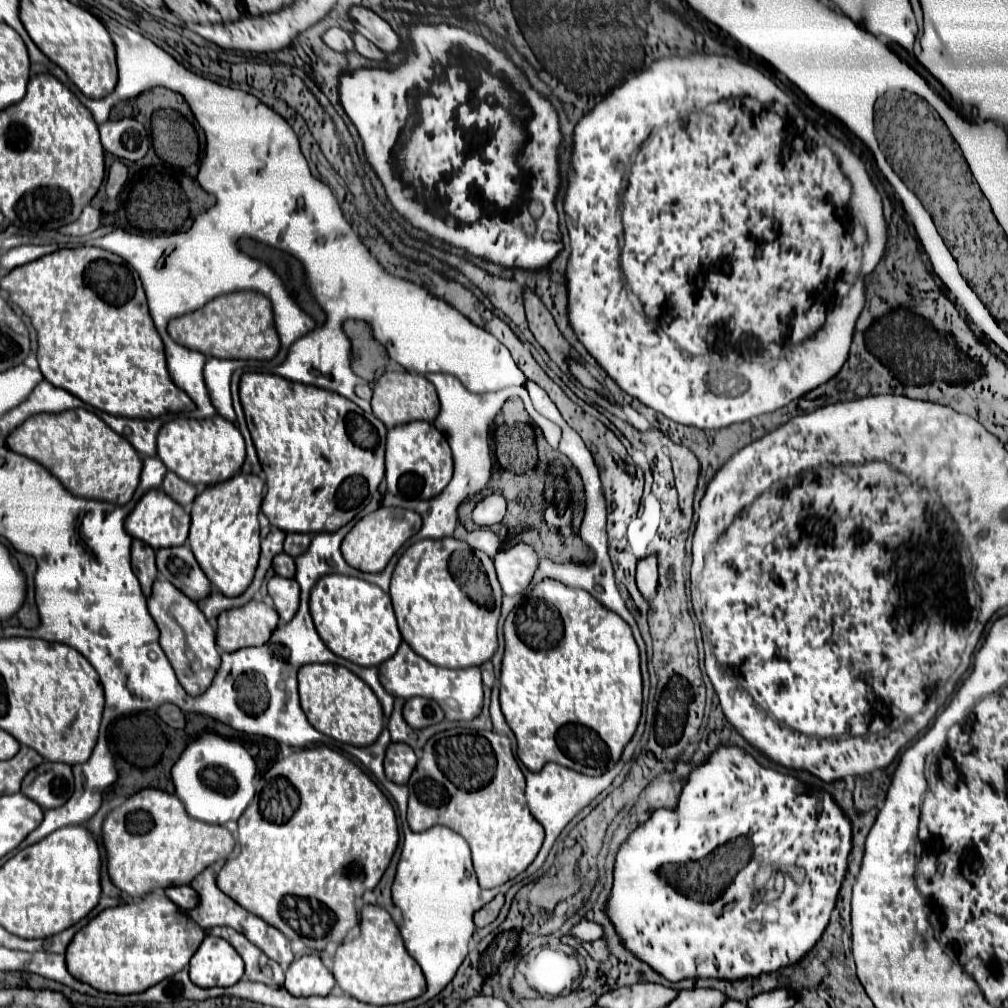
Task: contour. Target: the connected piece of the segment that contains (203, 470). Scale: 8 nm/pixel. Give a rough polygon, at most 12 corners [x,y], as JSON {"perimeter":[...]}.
{"perimeter":[[220,415],[174,419],[158,457],[192,485],[240,471],[246,445]]}

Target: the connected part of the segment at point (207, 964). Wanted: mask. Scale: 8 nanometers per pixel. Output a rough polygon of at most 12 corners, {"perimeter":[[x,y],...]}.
{"perimeter":[[208,935],[190,961],[198,987],[230,987],[244,961]]}

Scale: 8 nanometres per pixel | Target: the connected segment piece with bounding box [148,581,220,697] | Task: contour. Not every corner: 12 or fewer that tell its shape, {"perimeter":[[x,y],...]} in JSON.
{"perimeter":[[156,581],[148,611],[188,695],[220,669],[216,633],[198,605]]}

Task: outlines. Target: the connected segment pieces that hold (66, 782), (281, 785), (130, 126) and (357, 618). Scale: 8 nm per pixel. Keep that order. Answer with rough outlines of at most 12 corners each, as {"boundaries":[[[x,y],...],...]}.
{"boundaries":[[[42,763],[22,793],[42,809],[64,805],[74,793],[72,767]],[[326,745],[274,763],[218,887],[322,951],[398,847]],[[136,119],[106,121],[100,137],[108,153],[140,161],[152,145]],[[336,573],[310,613],[332,653],[362,667],[402,643],[390,595]]]}

